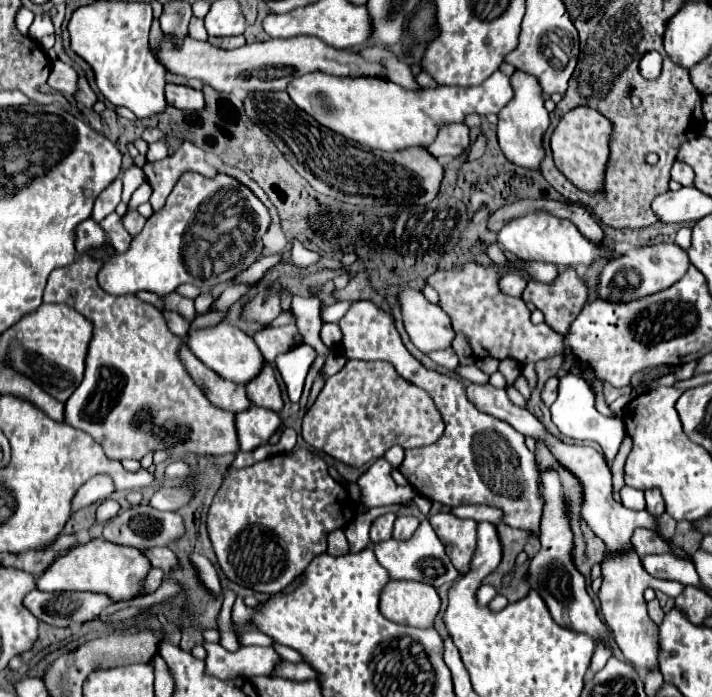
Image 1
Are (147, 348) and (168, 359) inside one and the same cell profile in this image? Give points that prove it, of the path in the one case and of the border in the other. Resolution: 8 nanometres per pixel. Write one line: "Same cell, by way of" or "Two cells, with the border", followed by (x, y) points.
Same cell, by way of (151, 352)

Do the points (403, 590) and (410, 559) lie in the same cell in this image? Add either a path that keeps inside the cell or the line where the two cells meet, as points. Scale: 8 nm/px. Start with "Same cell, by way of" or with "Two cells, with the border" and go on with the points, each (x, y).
Two cells, with the border (391, 580), (410, 580), (415, 582), (428, 583), (428, 585), (432, 585), (432, 587), (436, 588)

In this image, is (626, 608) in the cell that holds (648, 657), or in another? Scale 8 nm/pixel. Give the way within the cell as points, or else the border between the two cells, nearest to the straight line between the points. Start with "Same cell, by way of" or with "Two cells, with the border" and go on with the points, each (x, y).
Same cell, by way of (641, 640)

